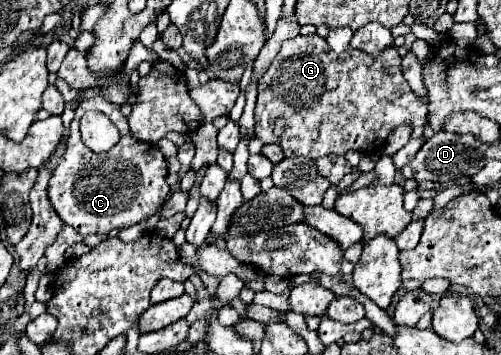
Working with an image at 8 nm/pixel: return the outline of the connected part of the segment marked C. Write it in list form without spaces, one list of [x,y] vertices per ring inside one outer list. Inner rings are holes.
[[[94,98],[78,104],[76,108],[76,116],[70,122],[66,152],[48,182],[48,200],[64,224],[70,224],[80,236],[108,234],[112,228],[128,228],[138,224],[158,210],[170,192],[166,174],[166,160],[158,146],[132,140],[128,134],[128,120],[120,114],[120,106],[104,98]],[[86,110],[100,110],[120,130],[120,142],[108,152],[96,154],[84,146],[78,122]]]

